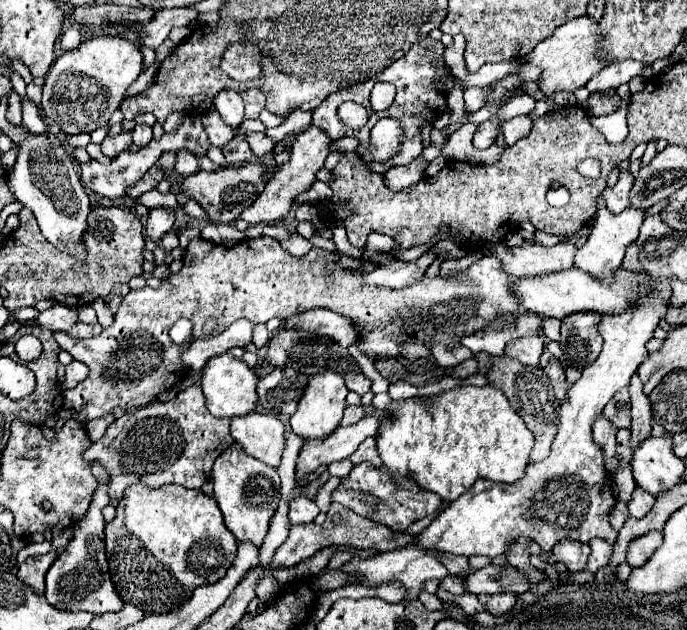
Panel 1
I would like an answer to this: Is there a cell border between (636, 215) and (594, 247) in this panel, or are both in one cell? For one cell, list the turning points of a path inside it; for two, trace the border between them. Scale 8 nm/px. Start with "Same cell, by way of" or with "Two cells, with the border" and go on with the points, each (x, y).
Same cell, by way of (614, 226)

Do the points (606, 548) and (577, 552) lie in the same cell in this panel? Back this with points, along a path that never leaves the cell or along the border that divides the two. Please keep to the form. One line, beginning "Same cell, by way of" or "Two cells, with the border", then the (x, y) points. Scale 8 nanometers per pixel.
Two cells, with the border (583, 571), (587, 565), (588, 559), (592, 551), (589, 543)

